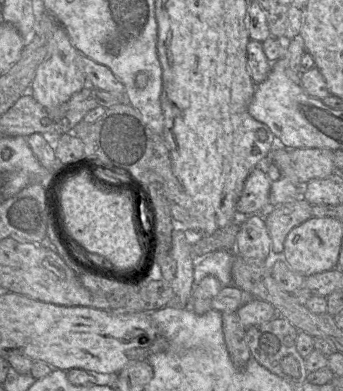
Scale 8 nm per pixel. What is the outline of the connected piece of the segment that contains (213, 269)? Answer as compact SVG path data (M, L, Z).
M217 250L208 256L197 259L193 271L193 290L201 280L209 275L216 277L222 286L232 284L231 268L233 252Z

